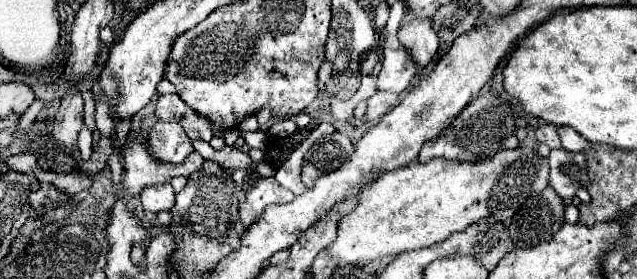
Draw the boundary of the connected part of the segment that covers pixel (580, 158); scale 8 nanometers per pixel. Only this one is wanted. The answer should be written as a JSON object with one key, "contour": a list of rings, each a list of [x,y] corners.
{"contour":[[[564,148],[552,150],[548,156],[550,184],[556,194],[572,200],[578,188],[588,188],[588,164],[582,152],[568,152]]]}

